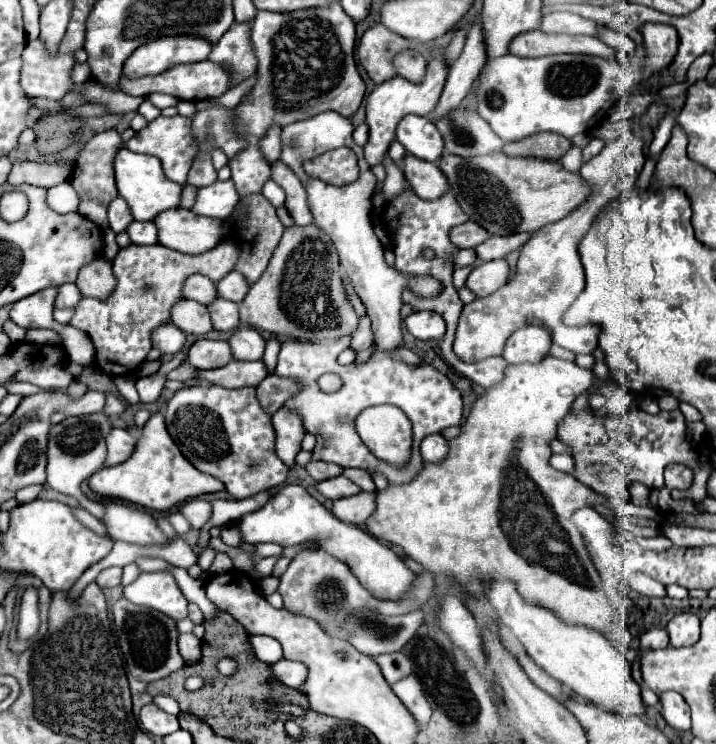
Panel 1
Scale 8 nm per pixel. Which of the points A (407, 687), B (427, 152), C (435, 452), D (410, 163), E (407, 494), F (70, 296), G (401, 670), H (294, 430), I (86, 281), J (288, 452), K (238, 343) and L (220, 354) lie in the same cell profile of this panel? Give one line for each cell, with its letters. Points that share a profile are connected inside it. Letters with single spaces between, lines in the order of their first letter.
A
B
C
D
E
F
G
H J
I
K
L

